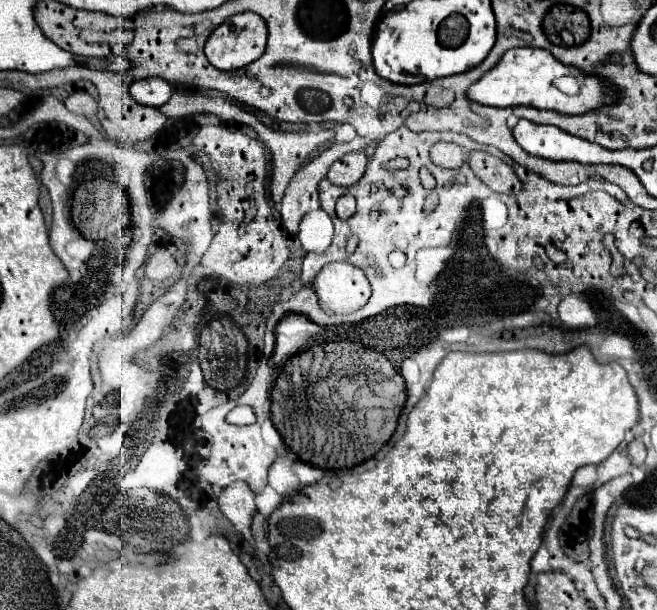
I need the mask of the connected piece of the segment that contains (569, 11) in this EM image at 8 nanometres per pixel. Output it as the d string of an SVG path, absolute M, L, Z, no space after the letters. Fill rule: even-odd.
M556 4L544 18L544 32L556 46L578 46L590 38L592 26L584 10L568 4Z

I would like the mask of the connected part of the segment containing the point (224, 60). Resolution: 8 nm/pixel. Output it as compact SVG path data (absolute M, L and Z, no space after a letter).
M244 12L244 14L236 14L232 18L228 18L226 22L222 22L208 36L204 50L206 50L206 58L212 66L216 66L222 72L228 72L228 70L240 70L240 68L252 64L254 60L258 60L266 50L266 40L268 40L266 22L254 12Z

